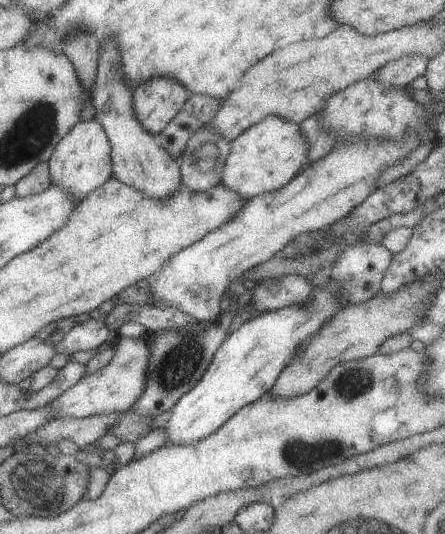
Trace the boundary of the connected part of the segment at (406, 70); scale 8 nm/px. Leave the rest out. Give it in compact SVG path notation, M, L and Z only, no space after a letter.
M405 56L388 61L374 71L375 81L393 87L409 87L415 77L424 75L427 60L421 56Z

